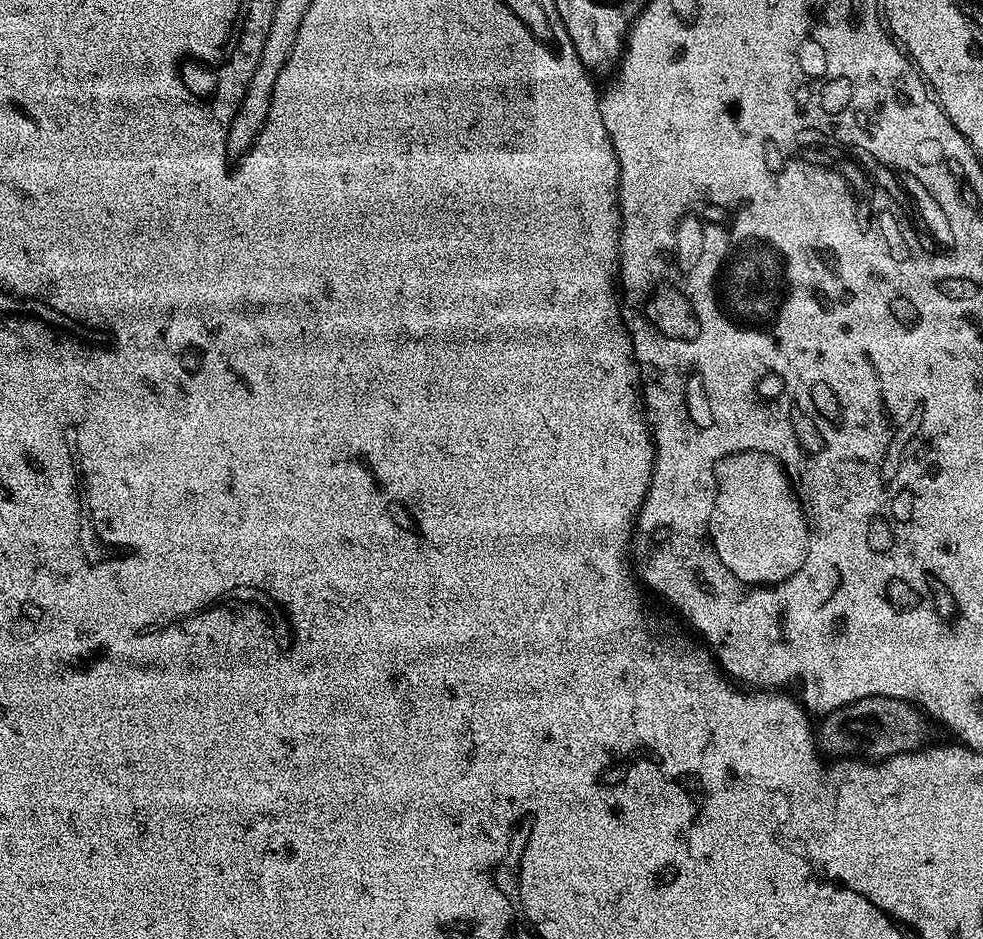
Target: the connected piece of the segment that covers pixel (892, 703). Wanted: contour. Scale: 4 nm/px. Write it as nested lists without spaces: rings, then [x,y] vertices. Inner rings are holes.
[[[881,696],[862,698],[858,702],[827,713],[821,719],[824,721],[821,722],[820,728],[818,724],[818,748],[821,753],[834,751],[840,732],[845,732],[850,739],[856,740],[858,747],[864,748],[865,754],[868,755],[865,757],[872,762],[912,754],[925,743],[923,719],[925,720],[925,717],[905,701]]]

